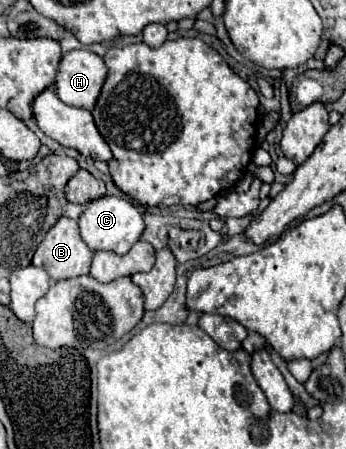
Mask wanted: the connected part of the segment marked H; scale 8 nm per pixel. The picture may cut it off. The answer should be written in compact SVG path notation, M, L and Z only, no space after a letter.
M72 50L62 56L56 74L56 94L62 102L92 110L106 80L104 60L88 50Z

